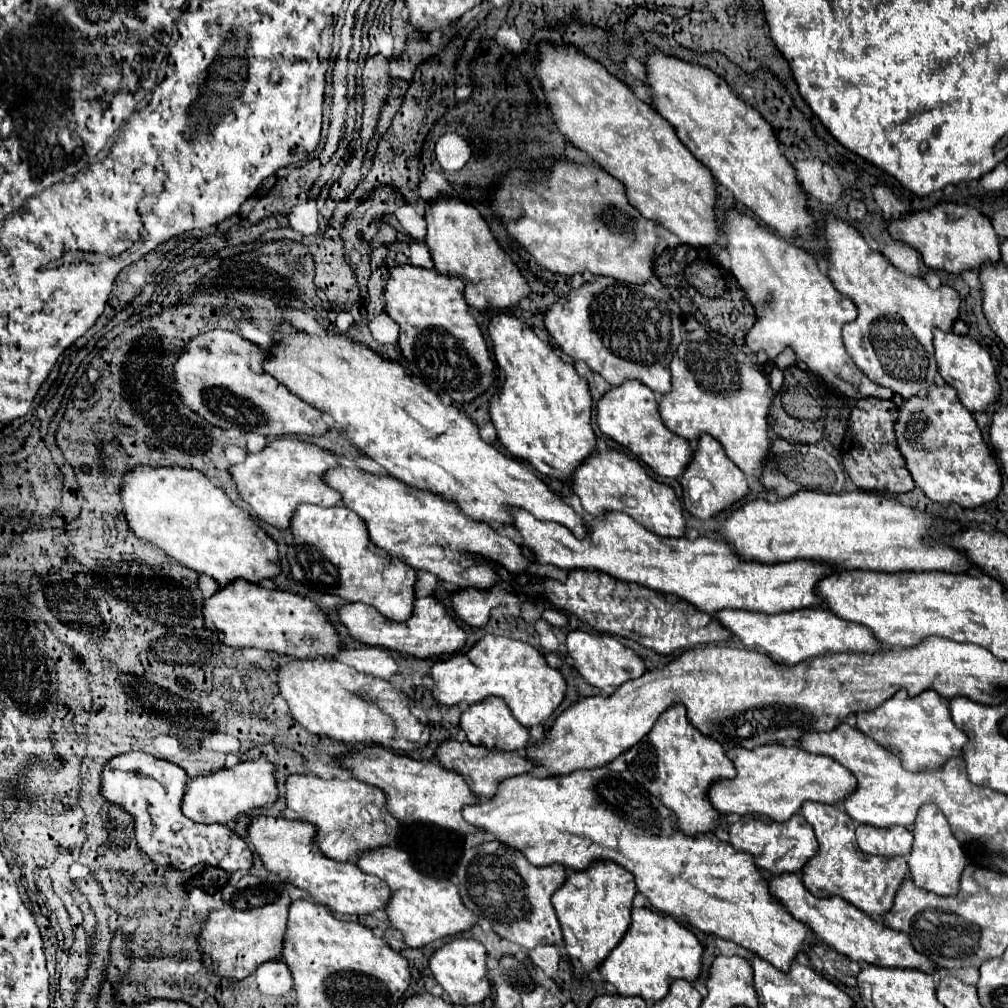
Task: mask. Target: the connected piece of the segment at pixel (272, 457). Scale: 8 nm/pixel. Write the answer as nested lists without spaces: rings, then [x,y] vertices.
[[[276,438],[266,444],[264,450],[248,454],[244,462],[230,466],[230,476],[236,482],[238,496],[252,508],[256,518],[276,528],[288,528],[298,504],[310,502],[318,506],[336,506],[342,502],[340,494],[322,482],[322,474],[334,466],[336,460],[330,452],[314,444],[296,438]]]

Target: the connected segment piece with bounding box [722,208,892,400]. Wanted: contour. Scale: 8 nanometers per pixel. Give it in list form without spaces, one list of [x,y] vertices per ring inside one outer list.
[[[736,208],[724,210],[722,232],[728,238],[726,252],[730,256],[730,270],[756,306],[758,322],[746,336],[746,344],[752,352],[764,350],[768,358],[776,358],[786,346],[790,346],[810,370],[818,372],[826,382],[852,400],[866,396],[892,398],[892,390],[870,382],[844,350],[840,328],[854,320],[858,310],[856,304],[840,294],[818,270],[812,254],[772,234],[766,226]]]

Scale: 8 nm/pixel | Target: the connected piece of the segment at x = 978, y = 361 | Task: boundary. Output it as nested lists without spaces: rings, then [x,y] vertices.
[[[934,328],[934,350],[936,350],[936,364],[938,364],[938,372],[940,376],[956,388],[960,402],[970,410],[986,410],[988,404],[992,404],[998,398],[1000,392],[1000,384],[996,380],[996,372],[994,372],[994,364],[990,354],[970,336],[960,336],[956,332],[944,332],[944,330],[936,330]]]

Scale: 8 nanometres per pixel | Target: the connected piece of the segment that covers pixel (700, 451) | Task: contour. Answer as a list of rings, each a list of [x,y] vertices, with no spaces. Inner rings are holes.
[[[702,434],[698,438],[694,456],[683,472],[681,485],[684,488],[684,507],[696,518],[710,518],[716,512],[728,508],[732,502],[746,496],[748,492],[746,474],[736,464],[732,464],[732,460],[724,454],[724,448],[710,434]]]

